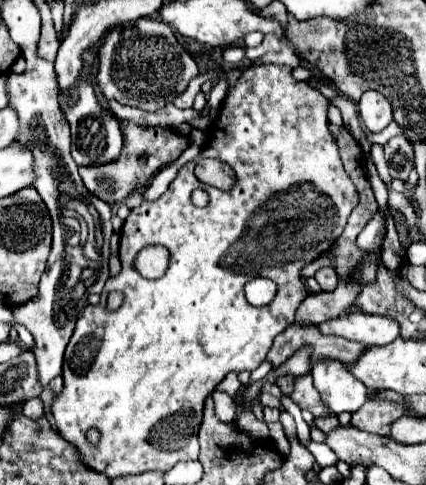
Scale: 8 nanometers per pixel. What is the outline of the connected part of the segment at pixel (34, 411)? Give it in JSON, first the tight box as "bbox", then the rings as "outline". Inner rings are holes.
{"bbox":[22,397,44,419],"outline":[[[40,397],[28,399],[28,401],[24,403],[24,409],[22,409],[22,413],[24,413],[26,417],[30,417],[30,419],[40,419],[40,417],[44,415],[44,405],[42,405]]]}

